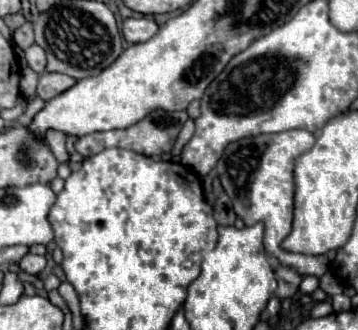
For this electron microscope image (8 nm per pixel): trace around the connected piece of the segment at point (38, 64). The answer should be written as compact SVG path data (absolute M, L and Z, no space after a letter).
M32 45L30 49L26 49L26 61L28 61L28 67L36 73L44 73L44 65L46 65L46 57L42 53L42 47L38 45Z

